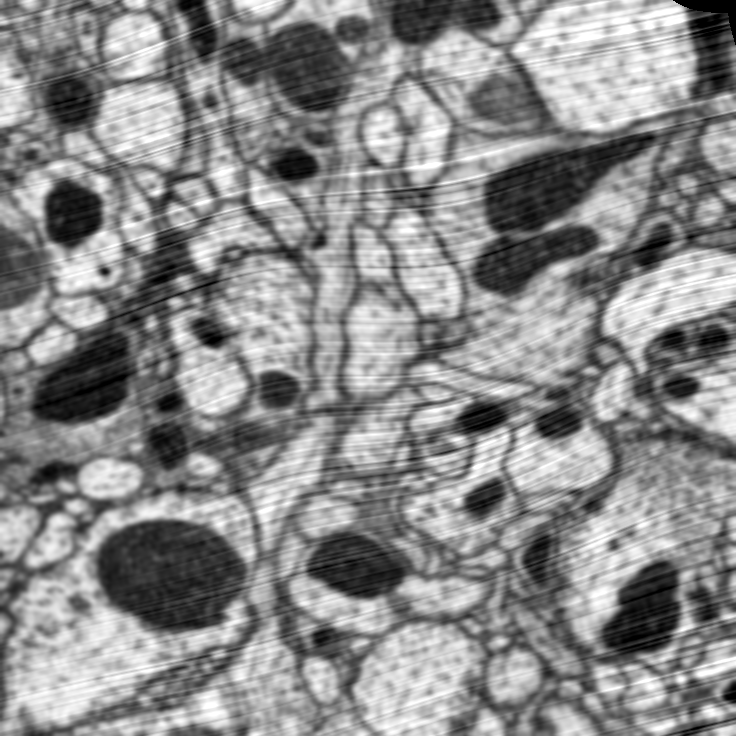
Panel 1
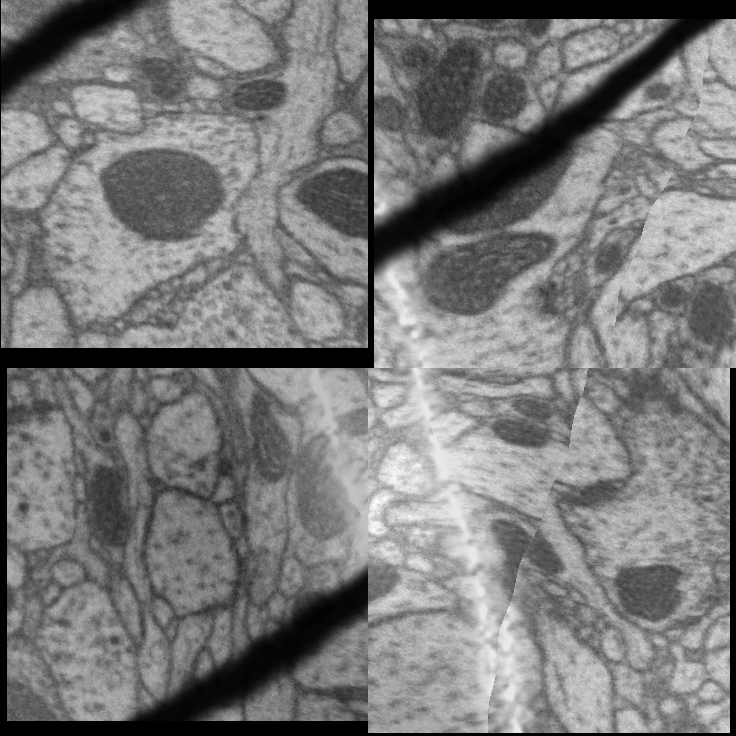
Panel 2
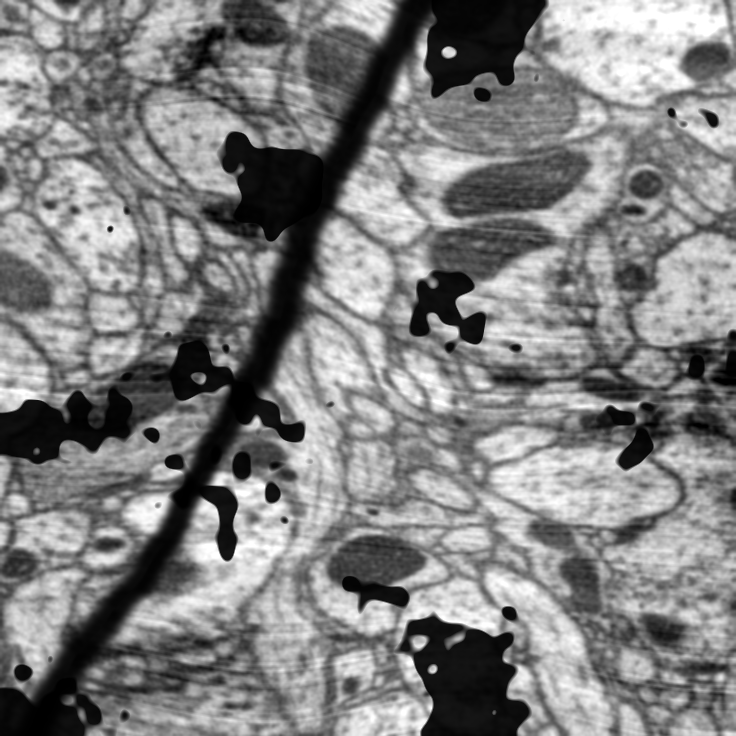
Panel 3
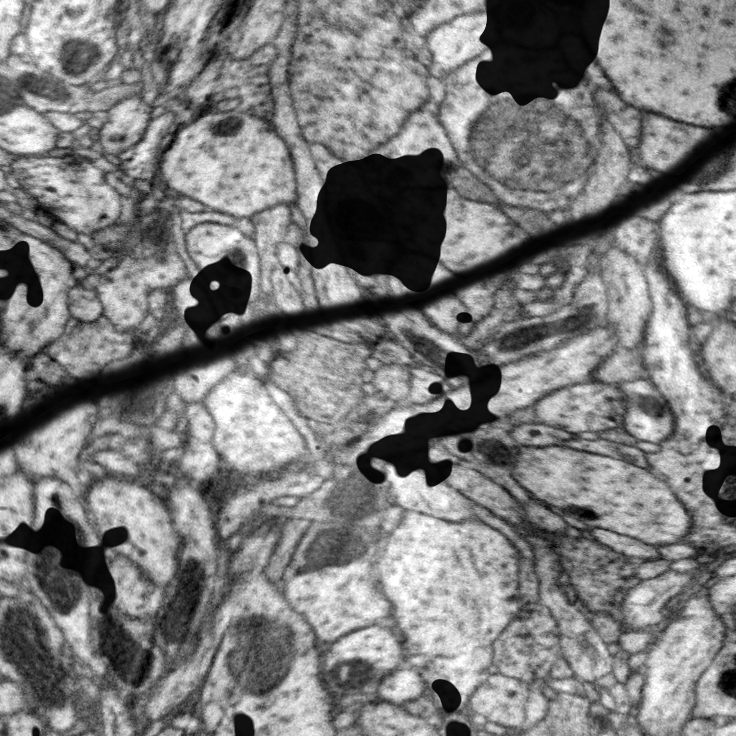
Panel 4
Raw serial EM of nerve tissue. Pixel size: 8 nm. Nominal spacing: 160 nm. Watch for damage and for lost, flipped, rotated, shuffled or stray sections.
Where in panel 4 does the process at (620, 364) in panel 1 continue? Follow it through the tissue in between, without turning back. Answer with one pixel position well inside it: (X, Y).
(626, 286)

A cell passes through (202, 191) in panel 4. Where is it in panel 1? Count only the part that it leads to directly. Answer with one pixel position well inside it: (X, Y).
(142, 121)

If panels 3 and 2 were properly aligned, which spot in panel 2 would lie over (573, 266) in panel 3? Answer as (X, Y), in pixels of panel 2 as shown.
(553, 278)

